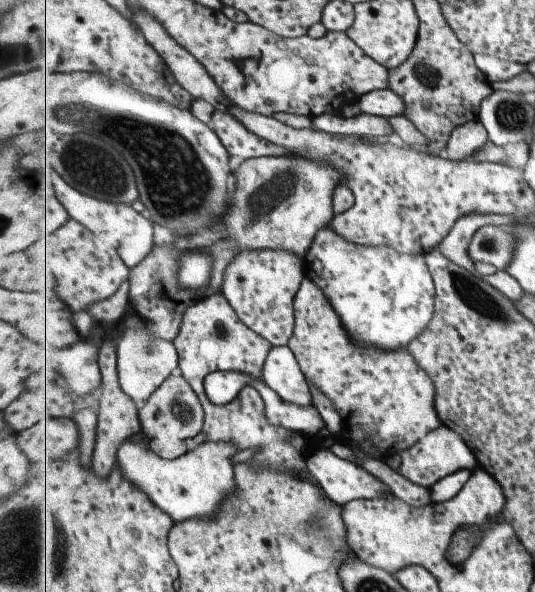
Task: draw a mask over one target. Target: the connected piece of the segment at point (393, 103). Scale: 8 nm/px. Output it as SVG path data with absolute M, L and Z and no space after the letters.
M375 90L365 94L345 112L345 117L355 117L361 114L383 116L386 118L406 115L406 101L395 91Z

